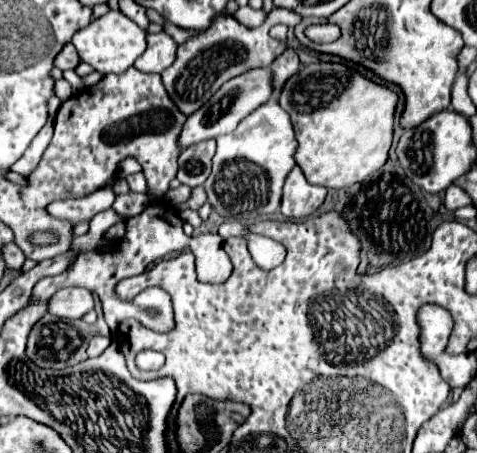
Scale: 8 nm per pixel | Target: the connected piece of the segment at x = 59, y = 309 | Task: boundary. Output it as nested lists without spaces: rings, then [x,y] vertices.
[[[61,289],[49,303],[49,313],[65,319],[81,319],[93,307],[95,299],[87,289]]]

